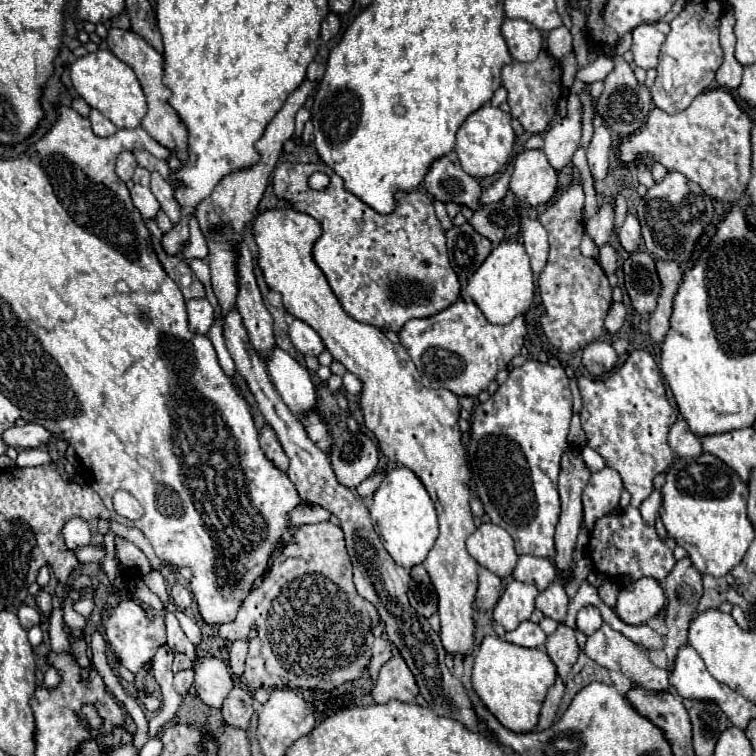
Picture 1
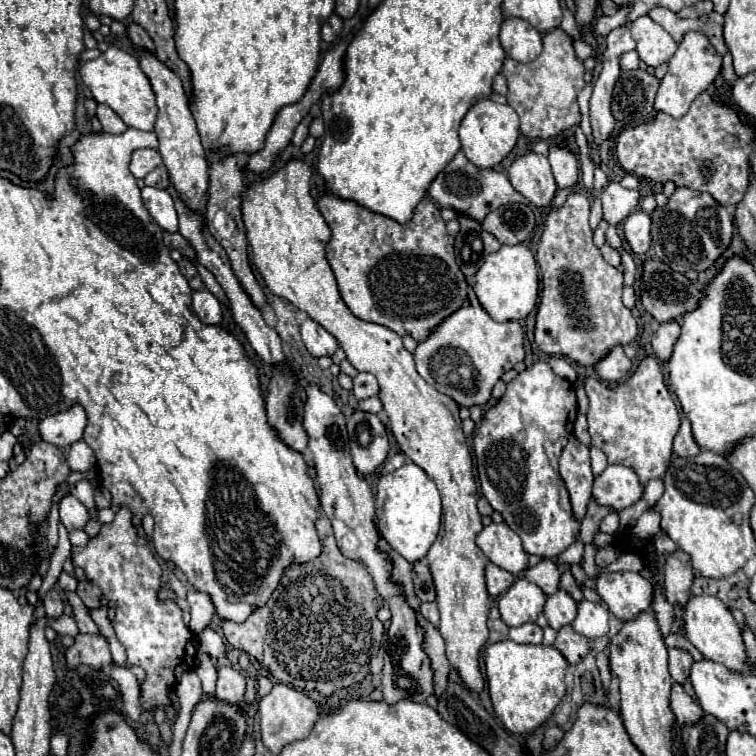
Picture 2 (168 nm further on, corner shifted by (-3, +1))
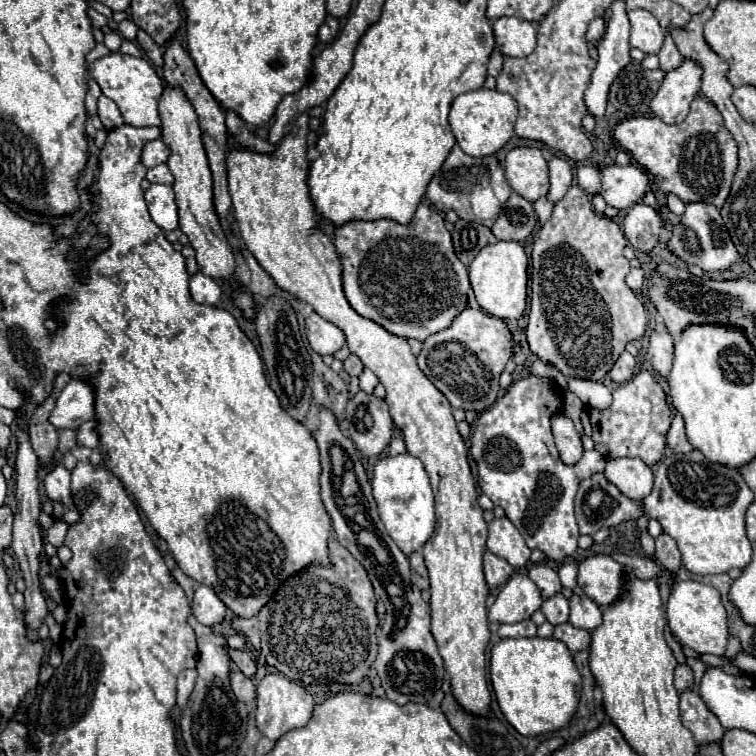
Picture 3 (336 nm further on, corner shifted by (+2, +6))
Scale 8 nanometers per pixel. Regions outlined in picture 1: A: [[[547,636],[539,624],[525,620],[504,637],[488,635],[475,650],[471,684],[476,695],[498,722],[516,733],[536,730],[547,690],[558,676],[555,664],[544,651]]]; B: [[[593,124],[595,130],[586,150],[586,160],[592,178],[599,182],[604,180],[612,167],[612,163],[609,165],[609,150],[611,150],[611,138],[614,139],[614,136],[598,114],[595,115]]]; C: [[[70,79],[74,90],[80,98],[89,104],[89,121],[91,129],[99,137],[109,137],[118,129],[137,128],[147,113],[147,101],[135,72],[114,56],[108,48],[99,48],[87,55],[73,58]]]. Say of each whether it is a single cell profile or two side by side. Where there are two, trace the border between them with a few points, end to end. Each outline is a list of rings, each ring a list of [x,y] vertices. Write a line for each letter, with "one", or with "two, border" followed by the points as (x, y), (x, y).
A: two, border (502, 638), (517, 645), (542, 648)
B: one
C: two, border (91, 109), (94, 108), (100, 111), (118, 128)

